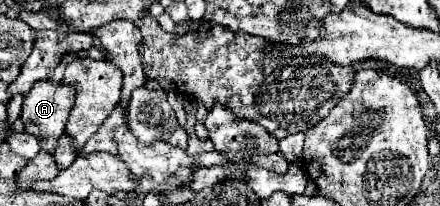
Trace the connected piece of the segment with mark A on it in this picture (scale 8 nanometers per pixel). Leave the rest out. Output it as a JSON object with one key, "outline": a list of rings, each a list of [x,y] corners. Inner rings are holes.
{"outline":[[[45,79],[45,81],[35,81],[33,89],[25,95],[21,119],[25,123],[25,131],[29,131],[31,135],[35,135],[41,141],[41,149],[43,151],[53,153],[57,139],[65,133],[65,123],[67,123],[69,111],[73,107],[75,93],[77,93],[77,89],[73,85],[53,83],[49,79]]]}

